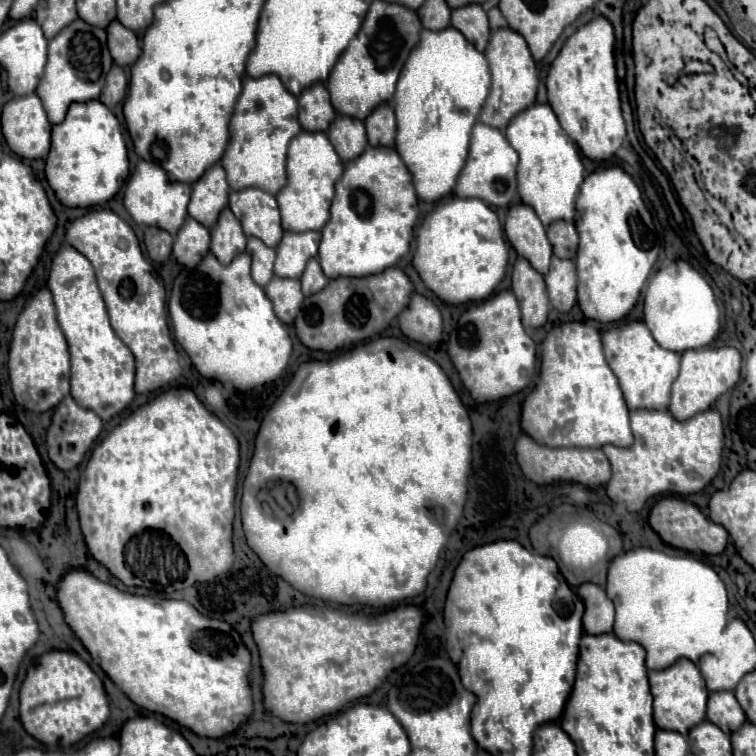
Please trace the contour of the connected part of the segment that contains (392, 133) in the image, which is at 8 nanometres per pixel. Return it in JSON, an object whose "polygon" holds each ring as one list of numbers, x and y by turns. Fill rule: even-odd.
{"polygon":[[382,103,368,115,364,121,366,133,368,133,368,143,372,147,394,147,394,137,396,137,396,121,394,121,394,111,390,103]]}

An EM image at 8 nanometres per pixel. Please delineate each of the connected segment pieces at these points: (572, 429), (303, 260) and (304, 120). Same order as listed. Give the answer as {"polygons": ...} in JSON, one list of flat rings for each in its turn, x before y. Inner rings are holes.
{"polygons":[[[580,321,554,327,542,341,542,365,538,383,522,405,522,431,548,447,602,447,606,443,616,447,630,447,634,439,628,413,630,411,618,379,604,359,600,331]],[[318,231,304,233,284,233,284,239,276,247,274,273,278,277,294,277,298,279,310,257,318,255,320,243]],[[314,83,298,95,298,119,306,131,326,131,336,111,324,83]]]}

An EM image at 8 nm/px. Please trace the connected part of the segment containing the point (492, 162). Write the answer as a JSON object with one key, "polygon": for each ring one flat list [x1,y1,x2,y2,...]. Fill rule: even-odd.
{"polygon":[[478,121,472,129,470,153,464,169,460,171,454,193,458,197,484,199,484,203,494,207,508,207,516,193,516,165,518,165,518,155,510,147,506,137,500,131,496,131,496,127,488,127]]}

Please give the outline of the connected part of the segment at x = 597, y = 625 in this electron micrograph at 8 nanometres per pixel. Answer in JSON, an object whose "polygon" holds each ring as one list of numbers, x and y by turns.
{"polygon":[[582,583,578,587,578,597,584,603,584,631,590,635,612,633,614,607,612,601,606,597,606,591,594,583]]}

